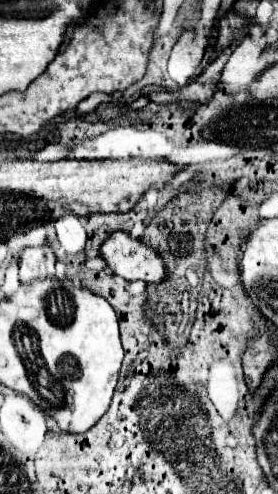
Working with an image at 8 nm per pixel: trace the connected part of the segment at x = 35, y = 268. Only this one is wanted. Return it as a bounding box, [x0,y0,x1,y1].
[20,243,56,283]

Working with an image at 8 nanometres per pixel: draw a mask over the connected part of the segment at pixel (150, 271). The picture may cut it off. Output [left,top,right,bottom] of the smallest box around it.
[100,231,166,283]

